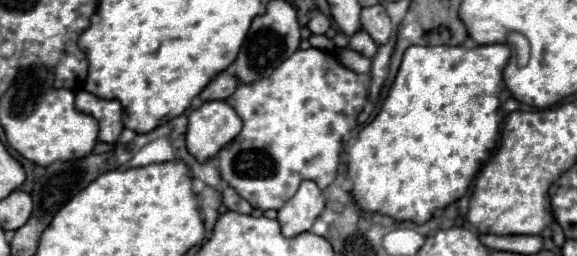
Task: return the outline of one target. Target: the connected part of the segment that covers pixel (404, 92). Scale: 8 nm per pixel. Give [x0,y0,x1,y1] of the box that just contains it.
[346,44,510,224]

